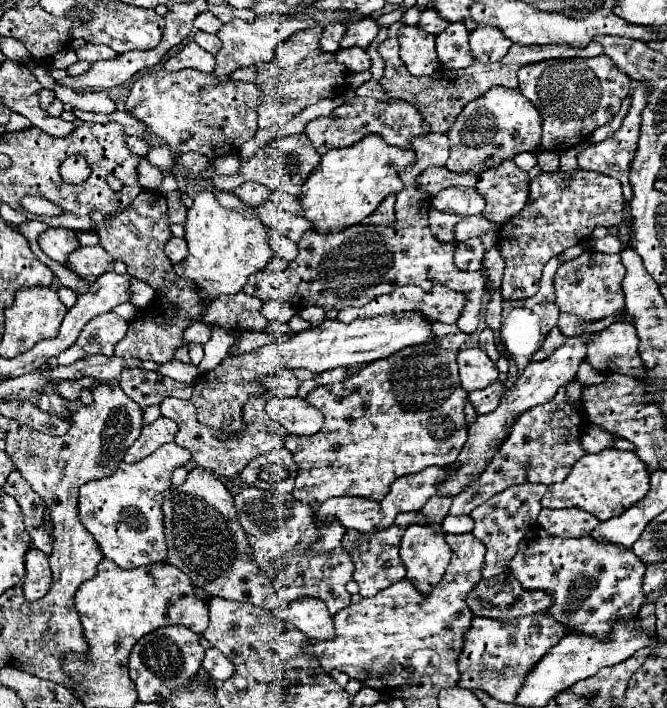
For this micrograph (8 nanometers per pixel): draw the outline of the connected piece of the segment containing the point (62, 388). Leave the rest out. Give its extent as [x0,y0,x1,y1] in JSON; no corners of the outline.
[56,377,94,401]

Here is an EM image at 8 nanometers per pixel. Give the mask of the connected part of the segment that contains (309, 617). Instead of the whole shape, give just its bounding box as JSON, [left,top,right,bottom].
[276,597,334,639]

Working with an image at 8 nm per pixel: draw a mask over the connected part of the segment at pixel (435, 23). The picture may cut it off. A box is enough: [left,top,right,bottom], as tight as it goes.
[418,7,450,35]

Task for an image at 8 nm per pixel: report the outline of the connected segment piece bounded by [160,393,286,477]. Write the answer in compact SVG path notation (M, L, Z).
M262 393L262 395L252 395L248 399L248 403L244 405L242 409L242 421L244 421L244 431L236 433L236 435L230 435L226 439L220 439L218 433L202 423L198 423L198 417L196 417L196 409L192 405L192 401L182 401L182 399L176 399L176 397L170 397L170 399L164 399L160 403L160 409L162 409L162 415L164 417L170 417L176 425L178 425L178 433L176 433L176 443L186 447L190 453L192 453L192 459L196 461L198 467L204 467L206 471L210 473L216 473L216 475L222 475L222 477L234 477L238 475L254 457L258 455L264 455L264 453L270 453L272 449L280 447L284 443L284 427L280 423L274 423L264 407L268 403L268 397L270 393Z

